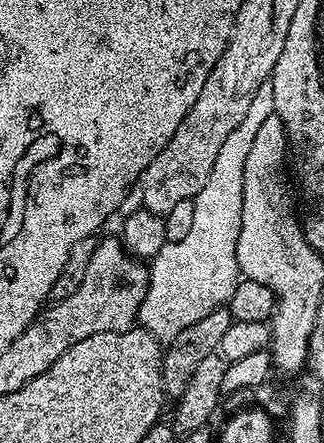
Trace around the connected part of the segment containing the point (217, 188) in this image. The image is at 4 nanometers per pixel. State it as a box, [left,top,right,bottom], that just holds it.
[137,86,275,342]

